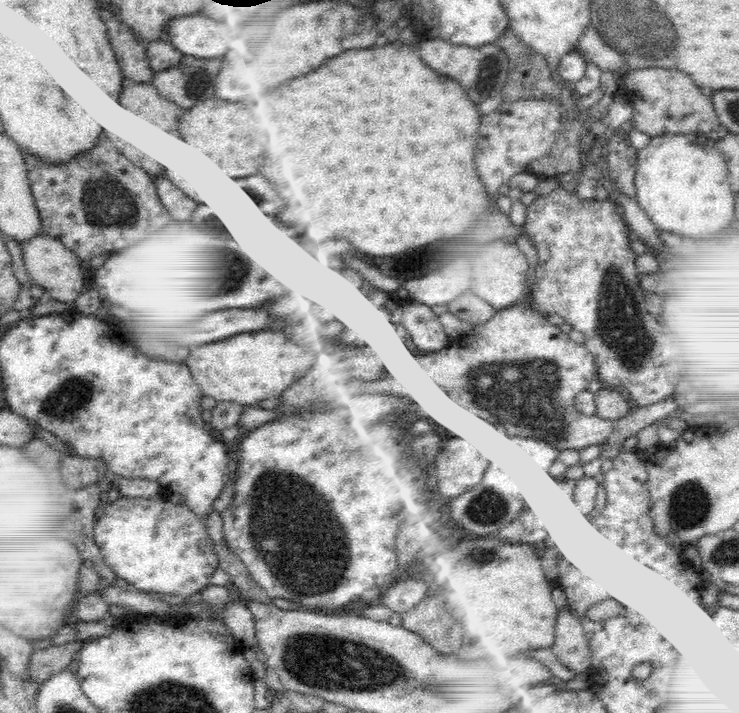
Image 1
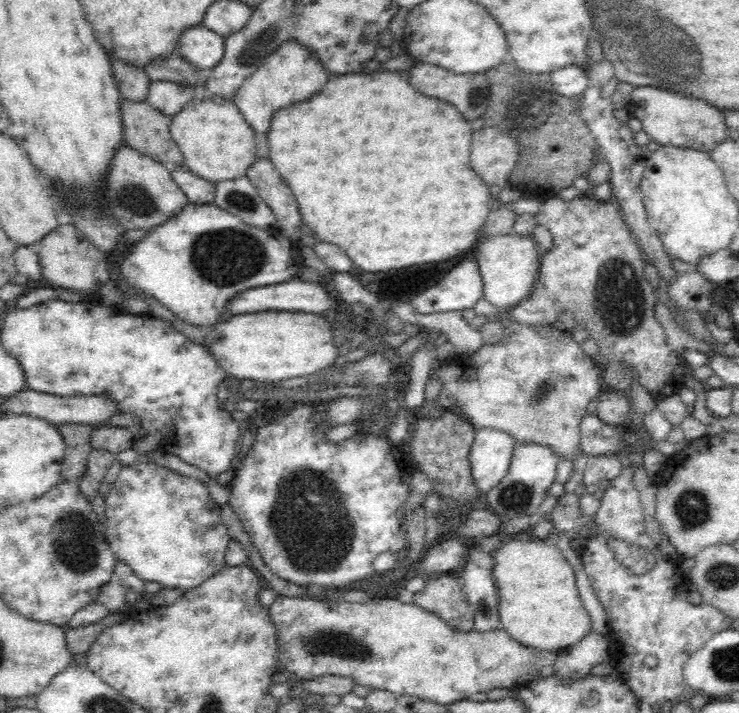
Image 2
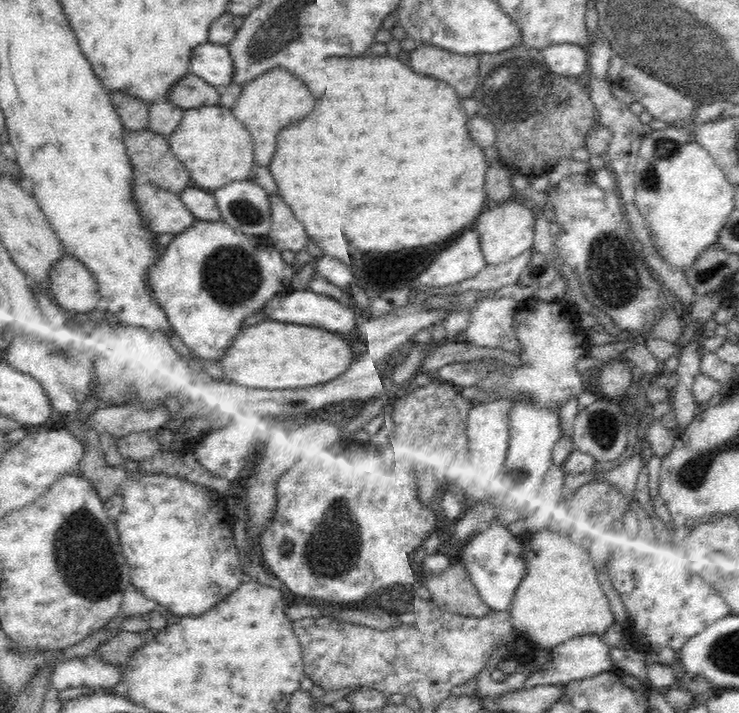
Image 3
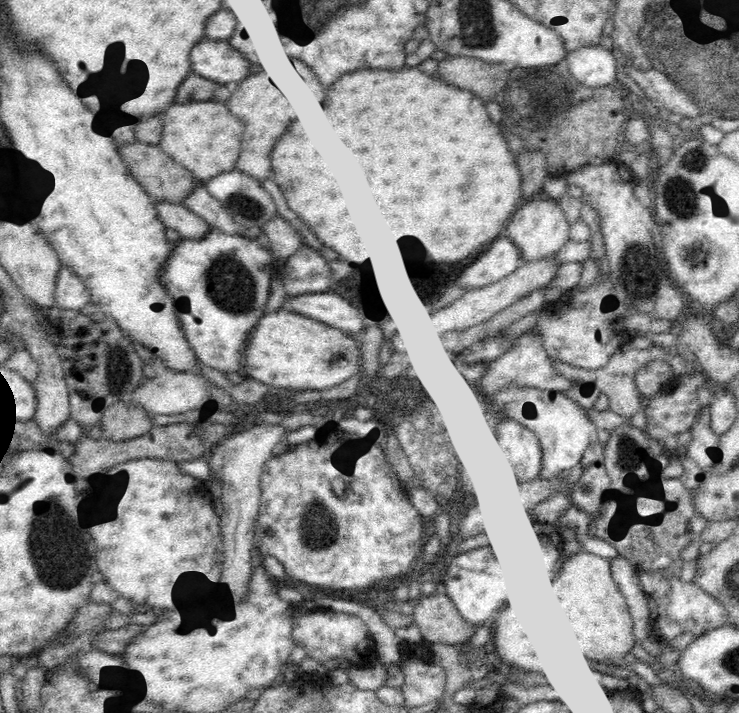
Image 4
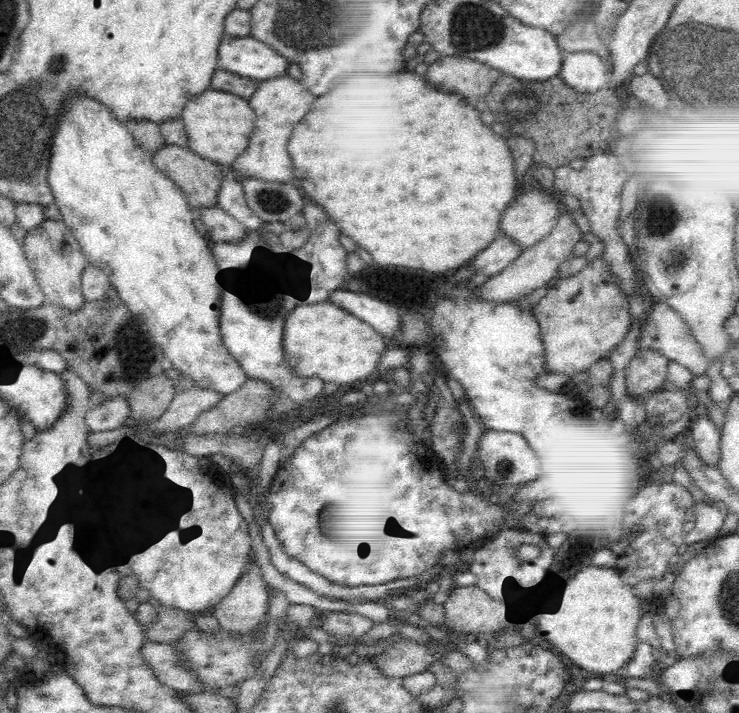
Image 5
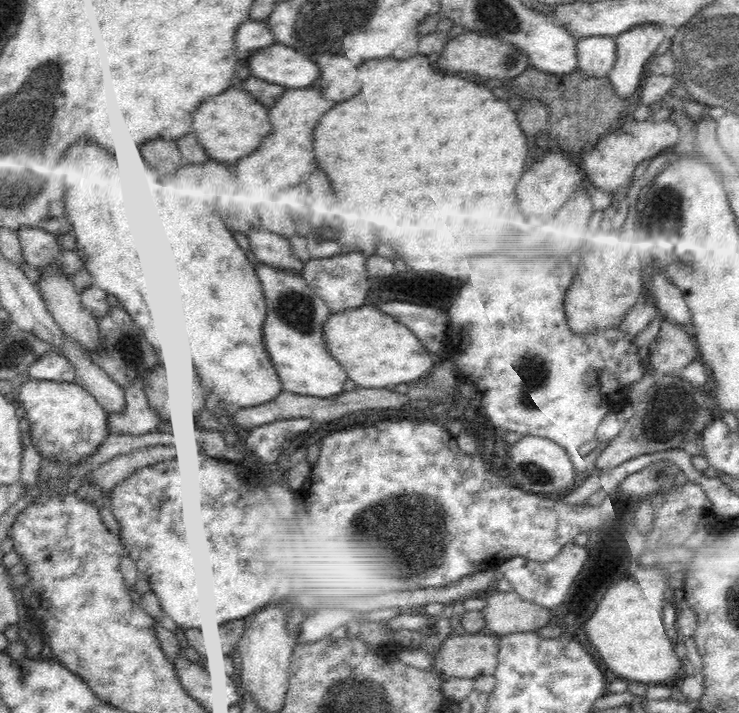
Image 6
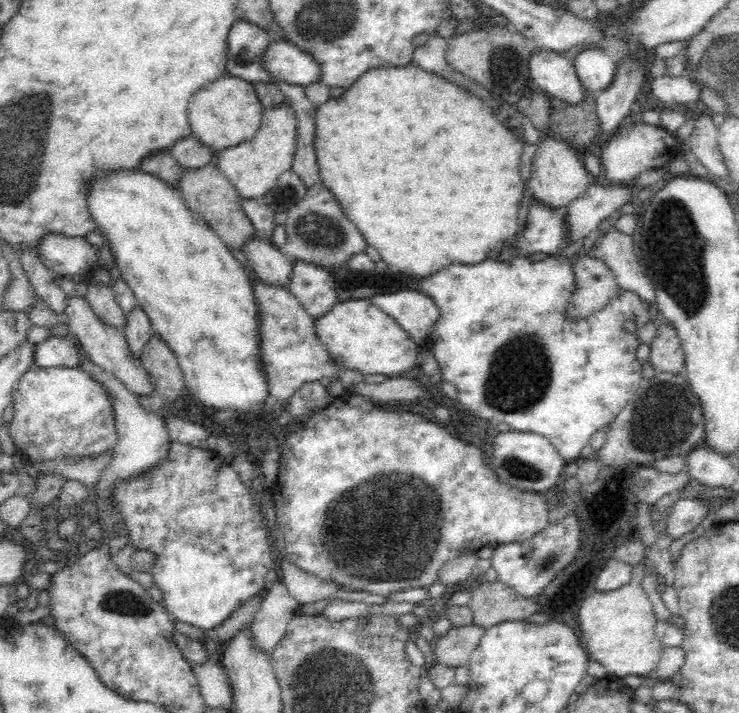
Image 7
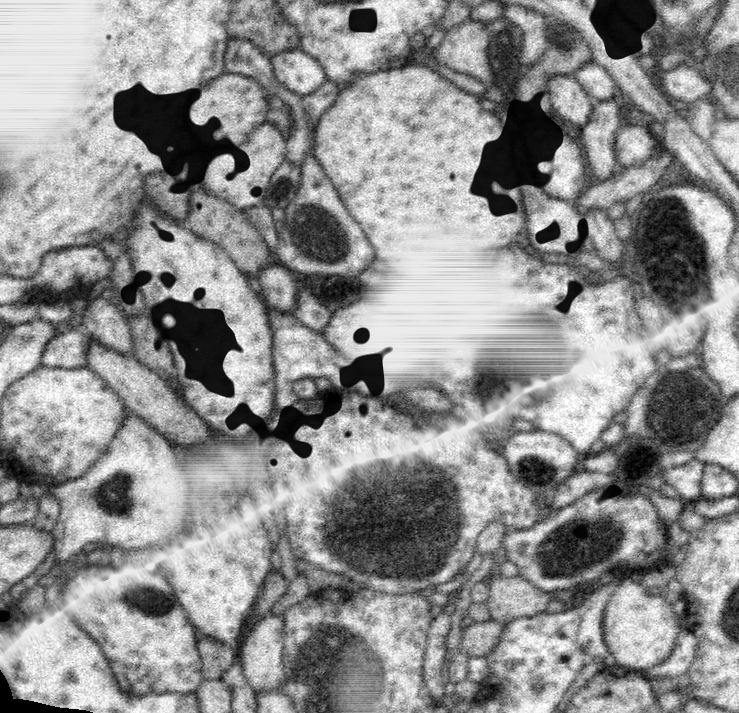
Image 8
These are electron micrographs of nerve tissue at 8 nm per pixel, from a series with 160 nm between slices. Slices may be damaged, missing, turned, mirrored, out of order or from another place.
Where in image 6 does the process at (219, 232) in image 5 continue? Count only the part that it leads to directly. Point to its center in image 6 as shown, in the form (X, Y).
(267, 248)

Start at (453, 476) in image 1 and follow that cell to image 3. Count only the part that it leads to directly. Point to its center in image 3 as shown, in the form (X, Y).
(488, 425)

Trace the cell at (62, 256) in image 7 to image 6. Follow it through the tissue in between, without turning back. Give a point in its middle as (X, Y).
(40, 248)

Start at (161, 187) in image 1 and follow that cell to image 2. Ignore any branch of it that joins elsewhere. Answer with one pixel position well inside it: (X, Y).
(197, 191)

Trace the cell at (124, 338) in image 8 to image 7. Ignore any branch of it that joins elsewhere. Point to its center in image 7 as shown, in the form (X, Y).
(101, 299)

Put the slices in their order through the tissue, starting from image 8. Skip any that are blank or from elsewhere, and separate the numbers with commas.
8, 7, 6, 5, 4, 3, 2, 1

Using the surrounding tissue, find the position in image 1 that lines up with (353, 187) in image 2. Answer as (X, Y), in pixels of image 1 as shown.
(362, 166)

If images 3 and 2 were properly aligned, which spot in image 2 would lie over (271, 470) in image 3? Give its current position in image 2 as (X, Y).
(261, 452)

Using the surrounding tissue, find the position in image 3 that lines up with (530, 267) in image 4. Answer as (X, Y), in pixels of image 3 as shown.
(504, 257)

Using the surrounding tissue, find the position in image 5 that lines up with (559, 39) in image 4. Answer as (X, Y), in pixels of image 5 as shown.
(545, 46)

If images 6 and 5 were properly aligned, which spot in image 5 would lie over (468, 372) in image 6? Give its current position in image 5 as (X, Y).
(443, 365)

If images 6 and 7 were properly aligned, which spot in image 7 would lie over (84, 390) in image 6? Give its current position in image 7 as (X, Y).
(77, 379)

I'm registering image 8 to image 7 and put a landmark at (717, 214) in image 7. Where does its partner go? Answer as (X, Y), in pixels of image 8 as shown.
(710, 218)

